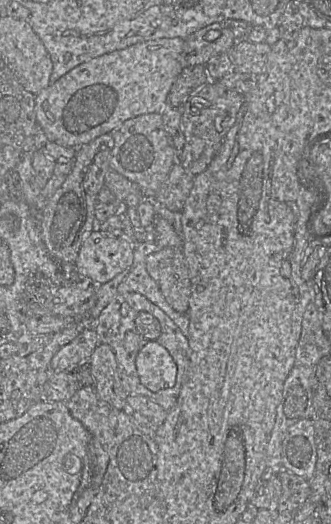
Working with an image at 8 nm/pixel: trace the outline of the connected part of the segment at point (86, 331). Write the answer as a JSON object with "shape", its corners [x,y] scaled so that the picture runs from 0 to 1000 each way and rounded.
{"shape":[[[251,624],[236,637],[160,681],[151,710],[211,708],[254,702],[296,656],[296,641],[281,624]]]}

